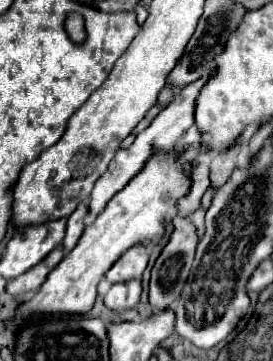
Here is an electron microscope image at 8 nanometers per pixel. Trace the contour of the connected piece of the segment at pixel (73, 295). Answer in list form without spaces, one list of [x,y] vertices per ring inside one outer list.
[[[193,147],[185,151],[177,161],[173,161],[171,155],[153,155],[145,169],[135,175],[129,185],[107,203],[107,209],[103,209],[103,213],[91,225],[87,225],[75,249],[61,259],[61,263],[49,273],[37,295],[23,303],[23,309],[43,313],[87,313],[95,303],[97,283],[107,273],[107,269],[131,245],[139,241],[155,241],[163,235],[165,213],[173,209],[175,201],[189,189],[191,181],[185,169],[203,151],[205,147]]]

